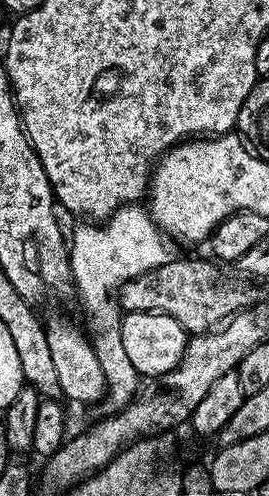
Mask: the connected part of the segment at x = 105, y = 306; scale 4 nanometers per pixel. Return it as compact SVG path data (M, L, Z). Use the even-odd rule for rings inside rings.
M139 202L120 207L109 219L99 225L84 225L76 232L71 232L68 260L72 270L72 286L75 298L80 298L84 311L88 314L88 323L97 331L92 343L96 356L102 365L102 373L108 382L107 402L119 409L131 403L141 386L141 376L136 374L126 349L122 349L120 321L122 312L117 298L120 286L158 265L166 265L173 259L173 244L166 241L152 216Z

